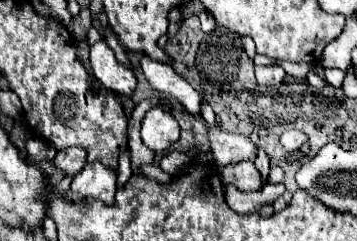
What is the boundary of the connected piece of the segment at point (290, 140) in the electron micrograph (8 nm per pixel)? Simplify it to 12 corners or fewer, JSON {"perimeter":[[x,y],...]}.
{"perimeter":[[286,130],[280,136],[288,152],[298,150],[308,136],[300,130]]}

